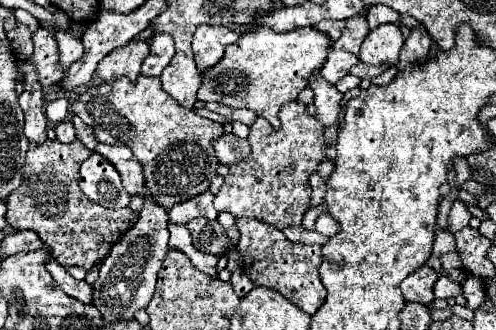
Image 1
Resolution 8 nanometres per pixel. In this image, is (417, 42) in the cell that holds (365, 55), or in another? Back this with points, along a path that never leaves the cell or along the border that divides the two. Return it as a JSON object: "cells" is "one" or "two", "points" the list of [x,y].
{"cells":"two","points":[[396,66],[399,60],[400,51],[402,50],[402,47],[405,43],[405,38]]}

